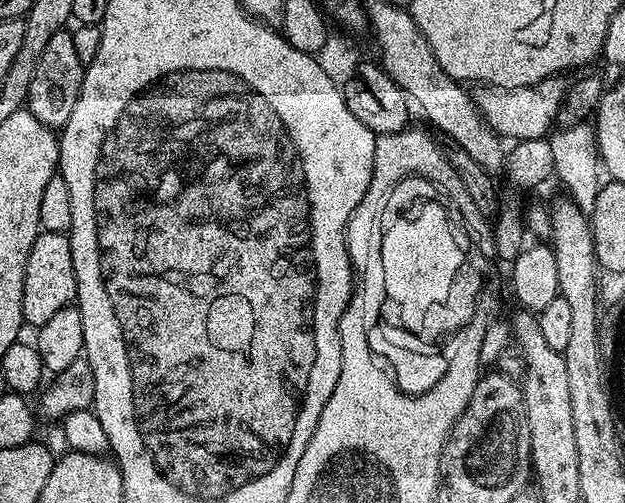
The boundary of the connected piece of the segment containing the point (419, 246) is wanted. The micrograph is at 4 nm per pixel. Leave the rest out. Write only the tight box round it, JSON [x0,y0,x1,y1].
[382,198,466,334]

